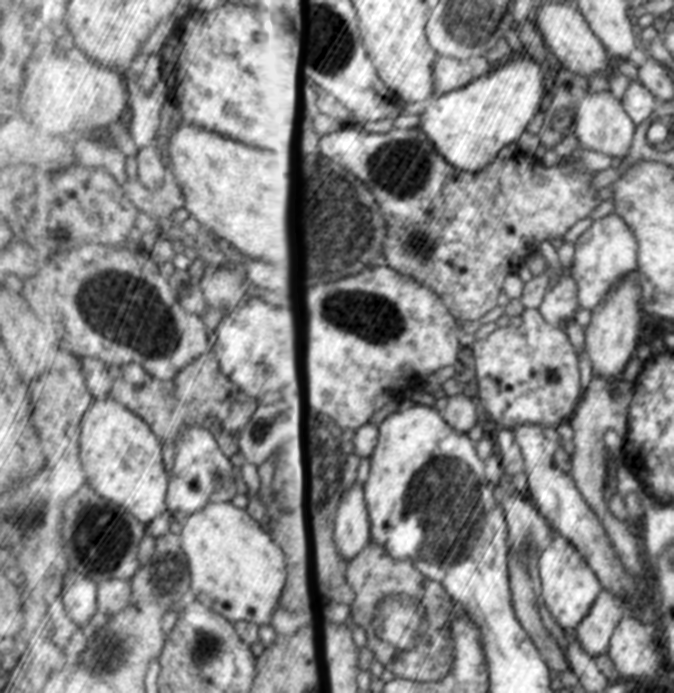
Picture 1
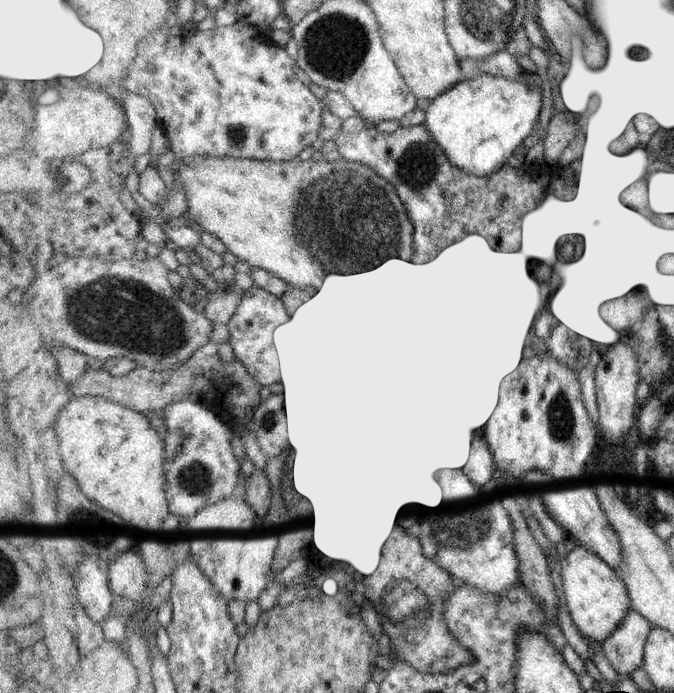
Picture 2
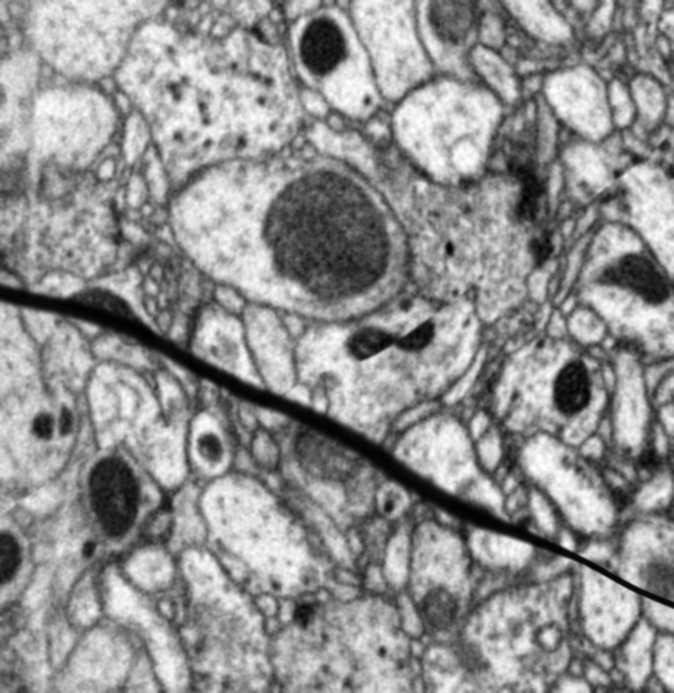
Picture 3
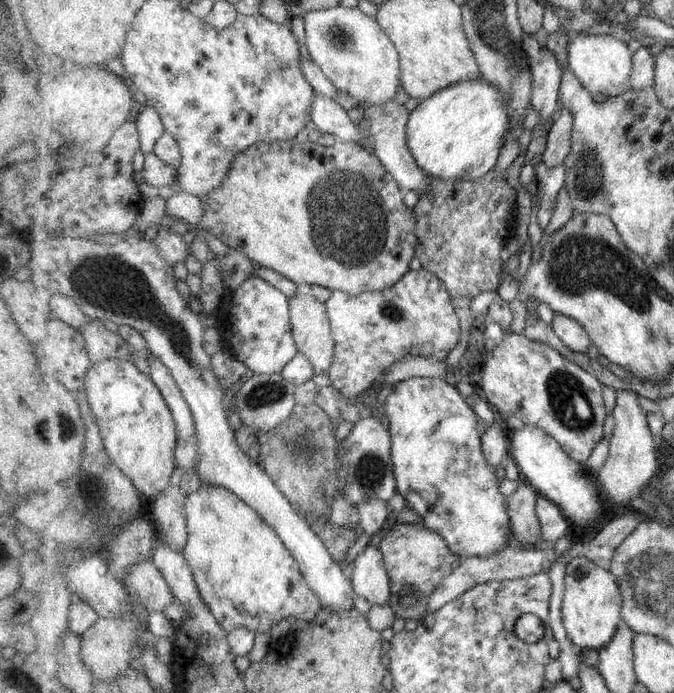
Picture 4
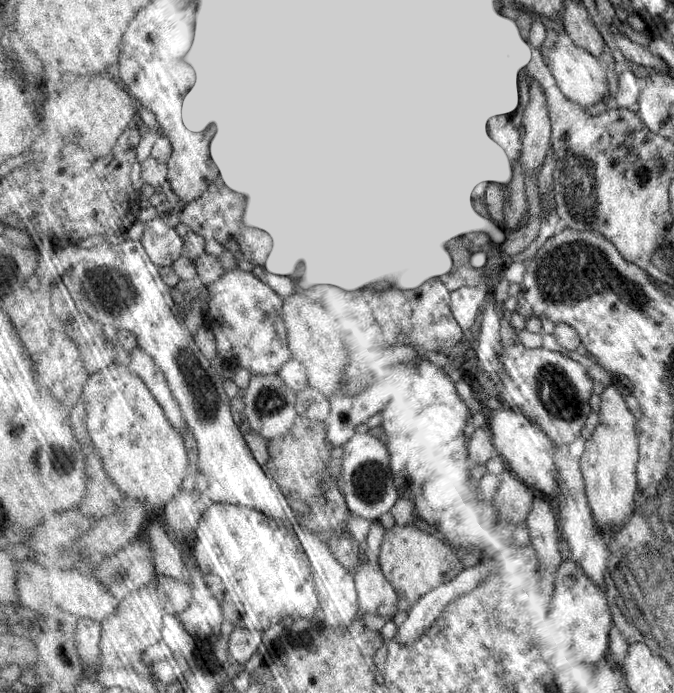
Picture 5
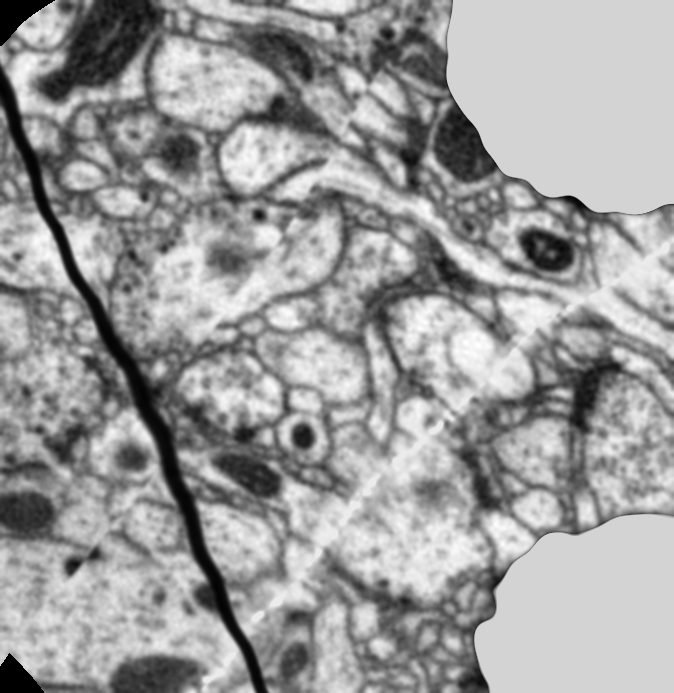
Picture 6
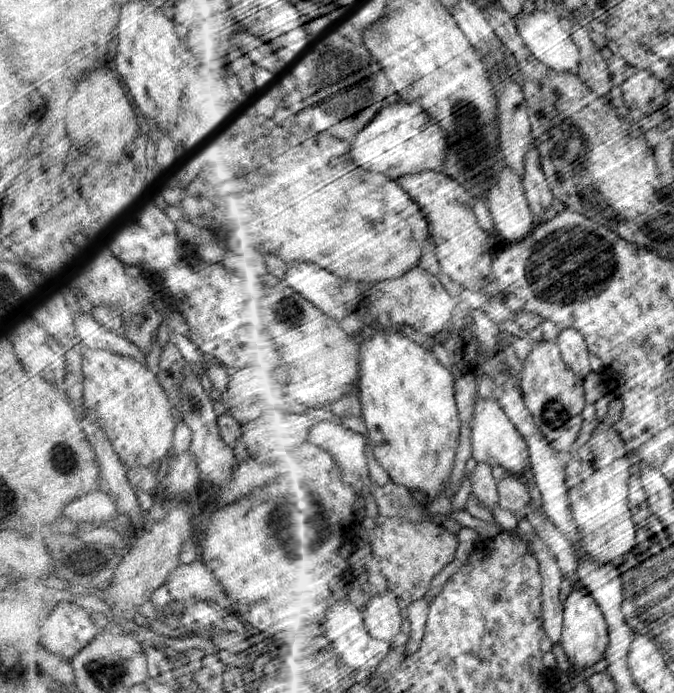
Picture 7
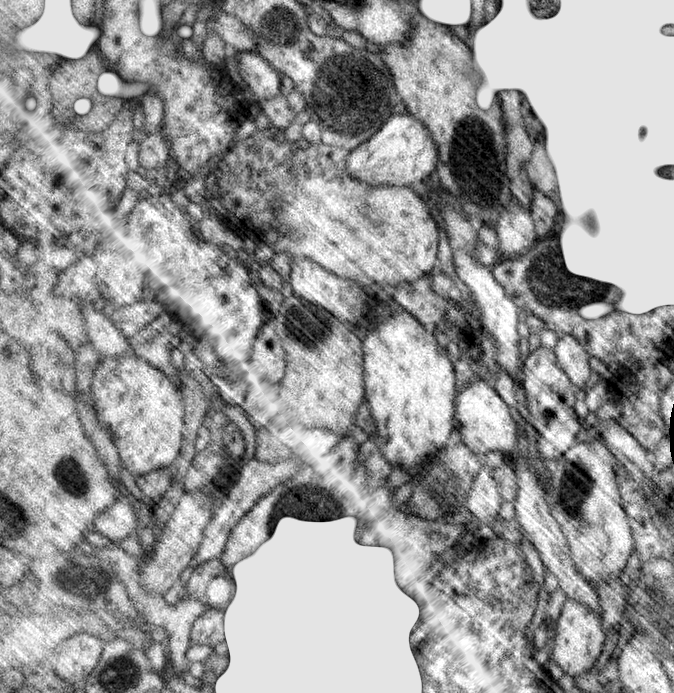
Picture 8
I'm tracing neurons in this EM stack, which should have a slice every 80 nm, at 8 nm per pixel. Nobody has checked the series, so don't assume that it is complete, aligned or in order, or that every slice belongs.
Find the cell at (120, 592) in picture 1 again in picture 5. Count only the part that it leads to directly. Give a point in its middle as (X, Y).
(174, 596)

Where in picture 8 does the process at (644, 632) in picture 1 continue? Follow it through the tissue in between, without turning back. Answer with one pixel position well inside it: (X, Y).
(642, 671)

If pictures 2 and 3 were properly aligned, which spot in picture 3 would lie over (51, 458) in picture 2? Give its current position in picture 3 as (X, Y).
(75, 420)

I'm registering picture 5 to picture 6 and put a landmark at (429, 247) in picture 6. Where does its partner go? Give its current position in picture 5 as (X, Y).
(470, 333)

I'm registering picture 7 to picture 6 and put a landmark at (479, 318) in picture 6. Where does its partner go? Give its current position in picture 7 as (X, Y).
(462, 419)

